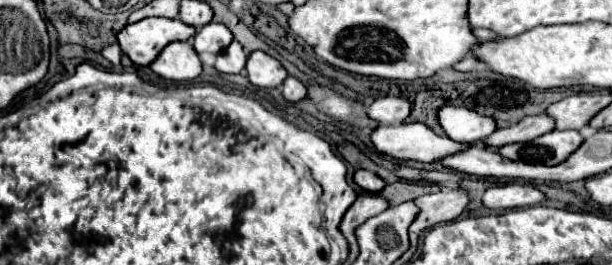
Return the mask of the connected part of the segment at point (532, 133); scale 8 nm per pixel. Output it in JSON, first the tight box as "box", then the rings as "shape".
{"box":[485,114,555,146],"shape":[[[549,114],[525,116],[521,122],[505,130],[495,130],[485,142],[491,142],[491,146],[503,146],[503,142],[531,142],[533,138],[551,132],[553,128],[555,128],[555,120]]]}

